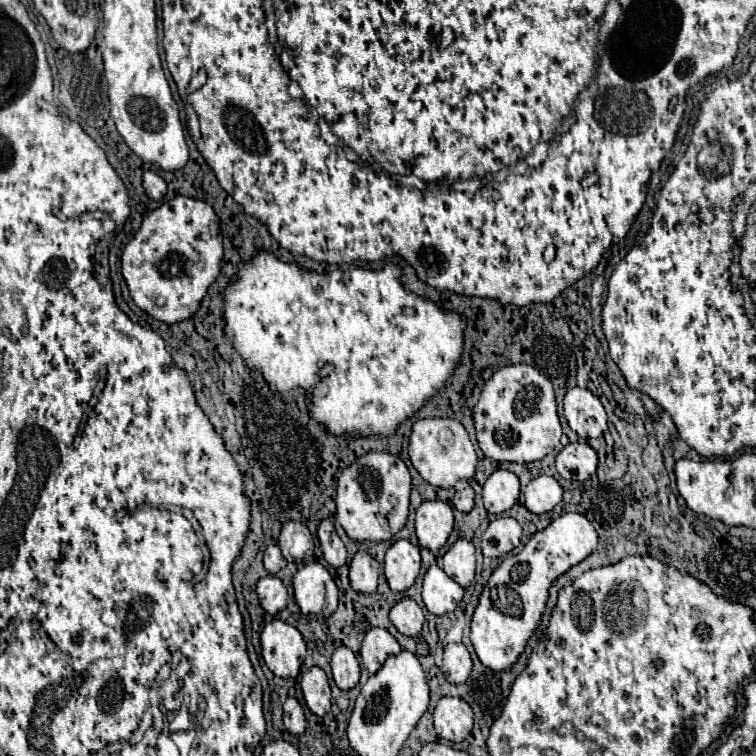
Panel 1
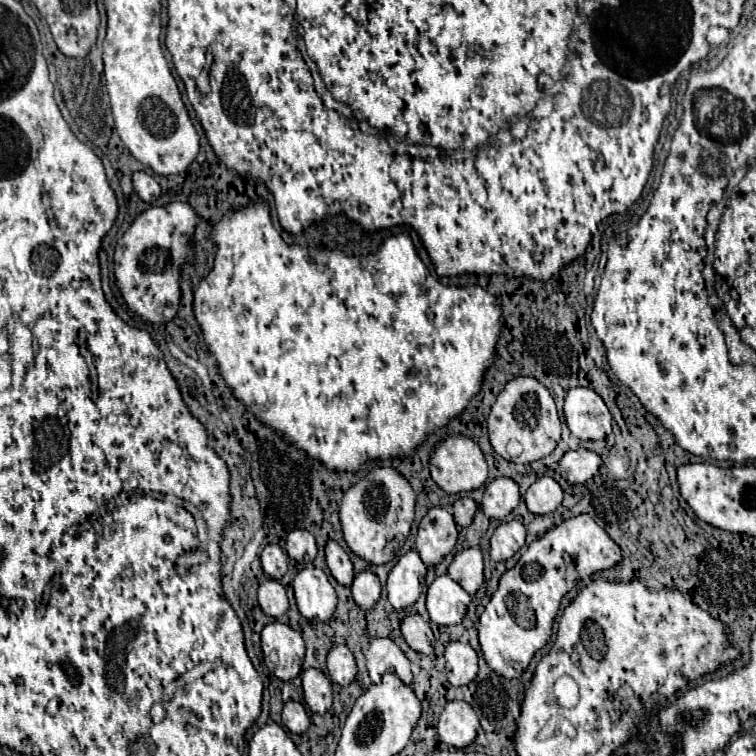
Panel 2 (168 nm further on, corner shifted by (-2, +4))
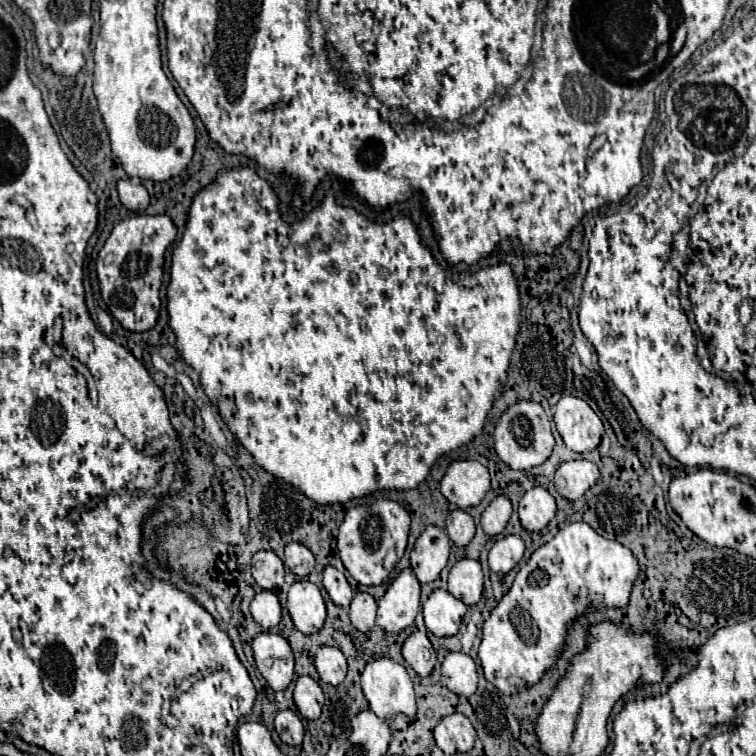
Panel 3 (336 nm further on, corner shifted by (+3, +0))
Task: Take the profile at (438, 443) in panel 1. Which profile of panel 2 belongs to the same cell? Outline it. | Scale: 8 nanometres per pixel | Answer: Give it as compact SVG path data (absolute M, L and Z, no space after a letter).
M452 435L434 449L430 473L446 493L470 493L486 483L488 465L472 439Z

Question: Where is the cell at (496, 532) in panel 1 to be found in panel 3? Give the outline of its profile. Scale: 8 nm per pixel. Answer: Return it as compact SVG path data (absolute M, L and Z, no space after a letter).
M519 535L499 537L489 551L489 567L495 573L509 573L523 557L525 545Z

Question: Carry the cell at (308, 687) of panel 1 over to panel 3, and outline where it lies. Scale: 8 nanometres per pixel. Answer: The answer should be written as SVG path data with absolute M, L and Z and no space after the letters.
M303 675L303 677L297 679L293 699L295 699L295 705L297 705L299 713L305 719L317 719L321 715L325 697L323 697L323 691L321 691L319 683L313 681L311 677Z

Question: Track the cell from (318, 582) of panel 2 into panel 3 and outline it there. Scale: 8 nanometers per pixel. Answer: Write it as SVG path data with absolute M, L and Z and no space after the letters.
M297 579L289 587L287 597L287 609L295 627L305 635L317 633L325 623L325 601L319 587L309 579Z

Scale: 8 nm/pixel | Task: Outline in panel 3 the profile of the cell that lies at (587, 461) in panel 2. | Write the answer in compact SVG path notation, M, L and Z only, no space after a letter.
M573 459L559 465L555 473L555 487L565 499L579 499L589 487L599 479L599 469L595 463L585 459Z

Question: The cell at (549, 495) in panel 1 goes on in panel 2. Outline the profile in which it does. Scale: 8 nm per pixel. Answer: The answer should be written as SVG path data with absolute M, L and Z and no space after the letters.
M540 477L528 487L526 507L534 515L548 515L562 503L562 489L552 477Z

